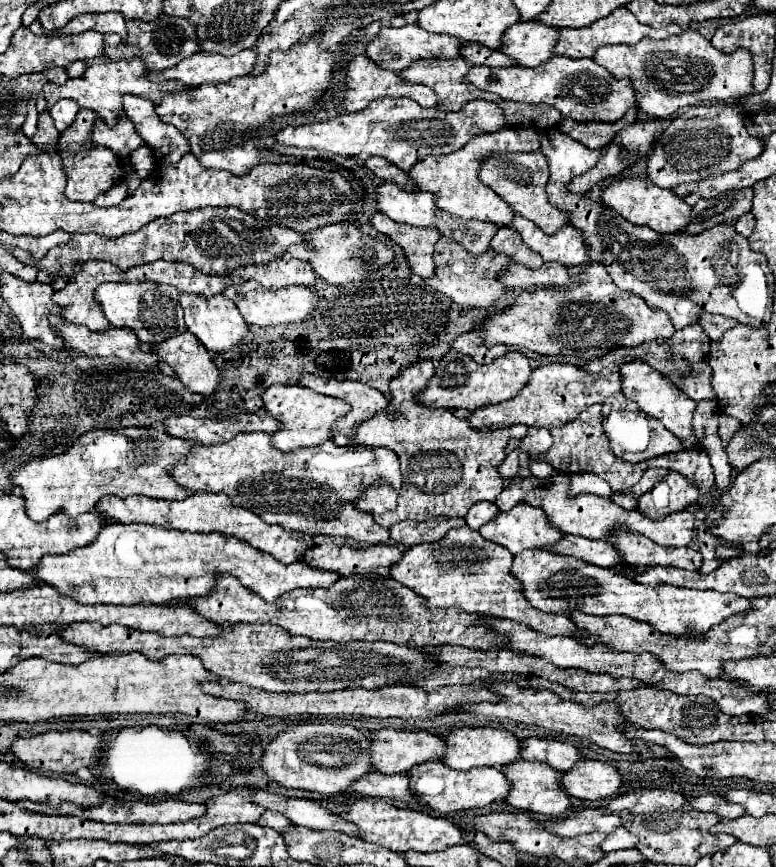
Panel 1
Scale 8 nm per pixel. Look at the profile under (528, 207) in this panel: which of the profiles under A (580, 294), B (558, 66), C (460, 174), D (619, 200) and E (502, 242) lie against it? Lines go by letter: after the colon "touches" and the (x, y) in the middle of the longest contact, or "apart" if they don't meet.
A: apart
B: apart
C: touches (491, 187)
D: apart
E: apart

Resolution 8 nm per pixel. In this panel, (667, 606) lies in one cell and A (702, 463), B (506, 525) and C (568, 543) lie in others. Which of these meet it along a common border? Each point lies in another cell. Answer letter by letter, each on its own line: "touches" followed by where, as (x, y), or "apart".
A: apart
B: touches (526, 550)
C: touches (578, 559)

